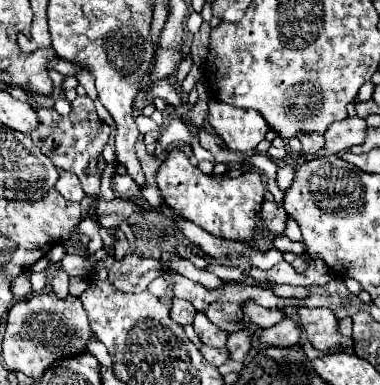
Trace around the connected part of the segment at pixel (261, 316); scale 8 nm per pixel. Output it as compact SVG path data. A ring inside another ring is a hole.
M247 299L241 303L241 311L245 317L251 319L251 323L255 323L259 329L265 329L265 327L271 327L275 323L279 323L285 315L279 311L279 309L267 309L267 307L261 307L257 305L253 299Z

